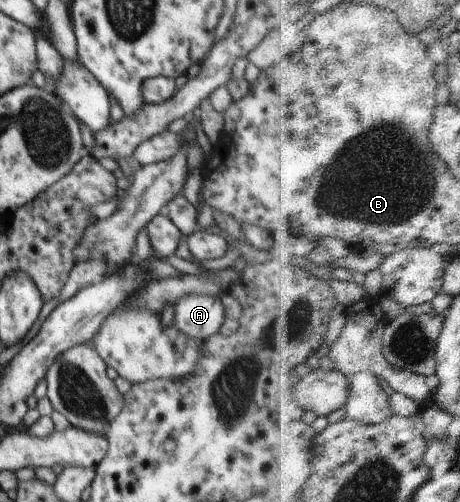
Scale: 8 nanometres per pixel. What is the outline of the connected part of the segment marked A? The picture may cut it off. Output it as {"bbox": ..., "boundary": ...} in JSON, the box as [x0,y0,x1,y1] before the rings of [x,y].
{"bbox":[174,294,225,341],"boundary":[[[188,294],[174,304],[174,311],[178,331],[195,340],[206,341],[225,322],[221,297],[210,294]]]}

